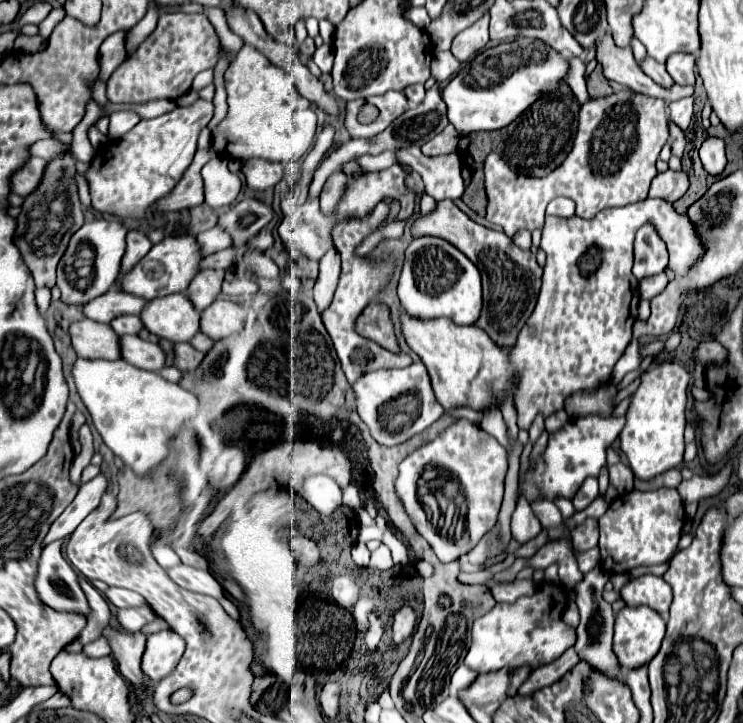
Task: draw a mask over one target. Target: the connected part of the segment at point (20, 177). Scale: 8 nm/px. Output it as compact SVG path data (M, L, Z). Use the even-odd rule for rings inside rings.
M31 157L27 161L27 165L13 175L13 179L11 179L13 193L17 193L21 197L31 195L31 191L35 191L35 187L39 187L39 179L43 179L45 167L47 167L47 161L45 159Z

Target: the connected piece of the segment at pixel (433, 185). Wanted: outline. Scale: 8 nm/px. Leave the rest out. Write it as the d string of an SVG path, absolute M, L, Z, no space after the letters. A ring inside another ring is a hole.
M419 147L397 149L395 153L399 161L407 163L421 175L425 183L425 193L431 195L433 199L437 201L439 199L459 199L463 195L465 187L461 179L461 161L457 153L427 157L421 153Z

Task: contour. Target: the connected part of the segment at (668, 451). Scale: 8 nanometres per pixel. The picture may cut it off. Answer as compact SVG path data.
M677 363L651 365L643 375L637 391L631 397L625 413L625 427L619 433L621 451L633 475L641 481L649 481L683 463L683 431L685 431L685 405L691 372Z

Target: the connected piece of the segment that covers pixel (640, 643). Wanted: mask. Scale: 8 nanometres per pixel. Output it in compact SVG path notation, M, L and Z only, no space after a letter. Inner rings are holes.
M623 607L615 613L613 651L621 667L635 669L649 663L665 637L665 621L649 607Z

